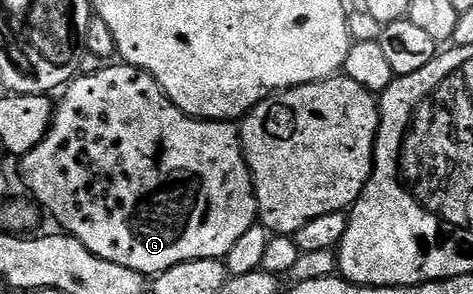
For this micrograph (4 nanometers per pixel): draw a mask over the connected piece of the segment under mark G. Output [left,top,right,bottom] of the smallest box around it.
[21,65,258,277]

